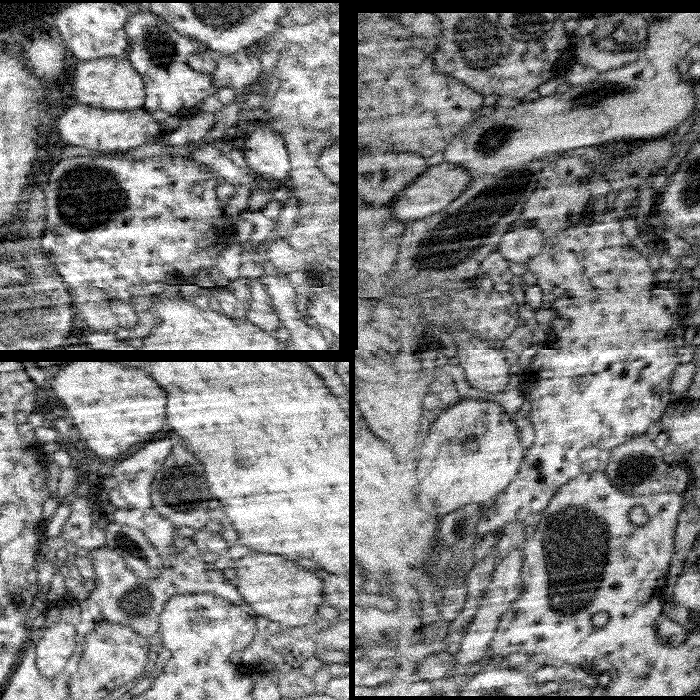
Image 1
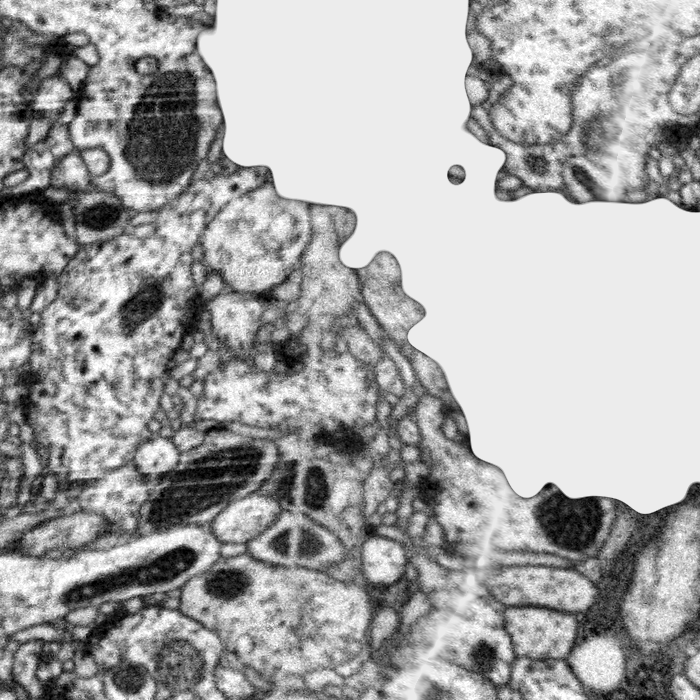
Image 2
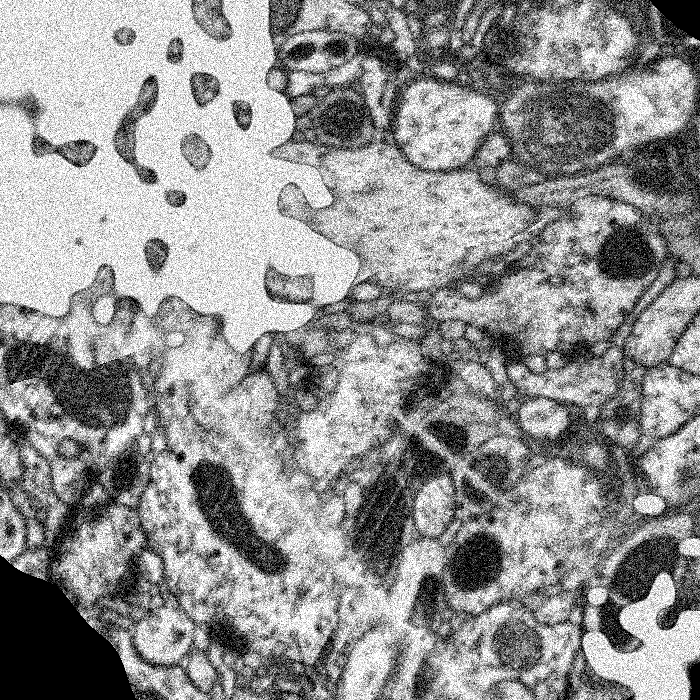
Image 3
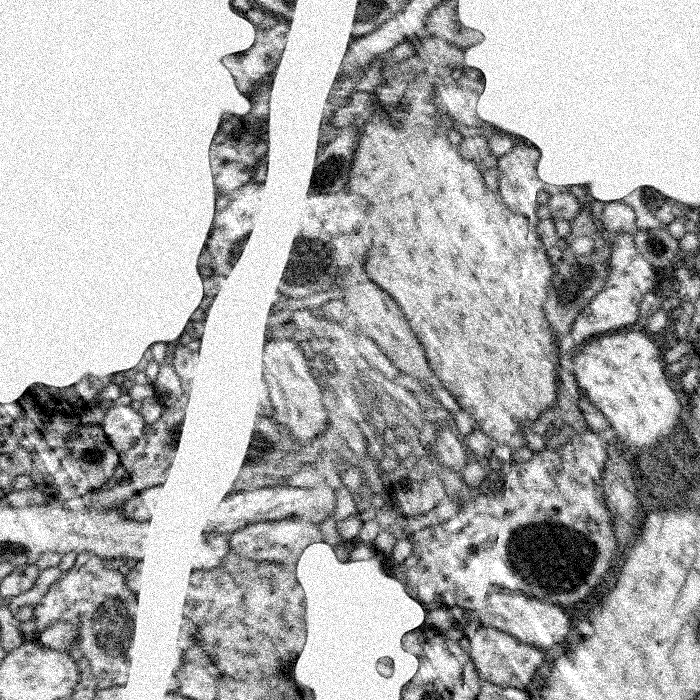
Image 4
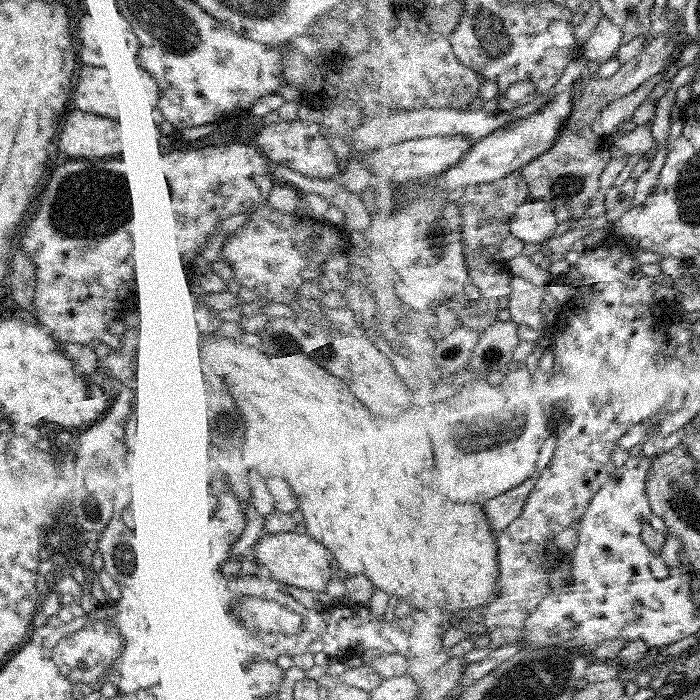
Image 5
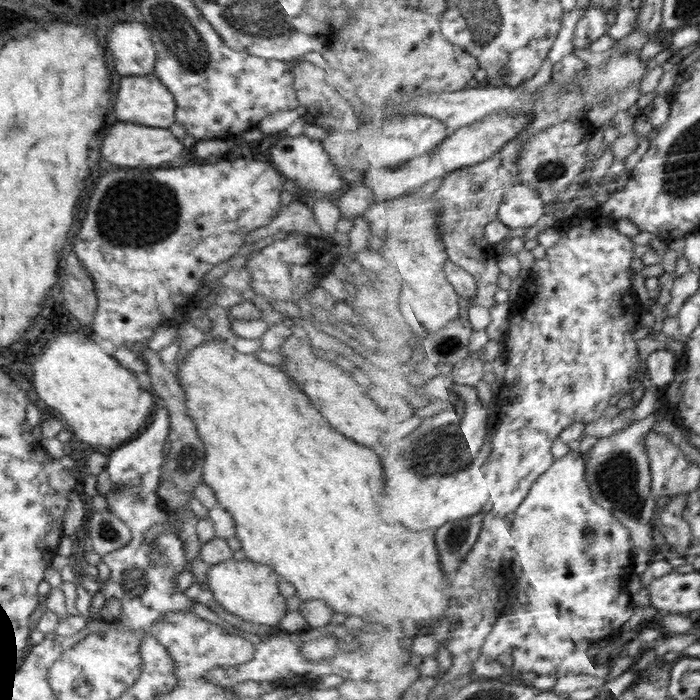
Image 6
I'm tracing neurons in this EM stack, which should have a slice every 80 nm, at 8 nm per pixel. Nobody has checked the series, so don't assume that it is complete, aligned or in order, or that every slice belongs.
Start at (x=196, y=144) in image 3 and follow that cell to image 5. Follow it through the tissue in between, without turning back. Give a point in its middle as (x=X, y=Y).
(x=295, y=559)

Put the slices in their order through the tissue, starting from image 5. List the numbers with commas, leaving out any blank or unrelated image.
5, 6, 4, 1, 2, 3

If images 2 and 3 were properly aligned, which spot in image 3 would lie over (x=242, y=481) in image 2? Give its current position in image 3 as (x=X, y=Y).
(x=399, y=490)

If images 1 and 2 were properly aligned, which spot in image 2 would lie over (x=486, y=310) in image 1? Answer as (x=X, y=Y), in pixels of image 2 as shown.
(x=229, y=400)

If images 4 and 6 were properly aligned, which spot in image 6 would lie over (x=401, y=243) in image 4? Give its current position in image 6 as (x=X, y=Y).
(x=355, y=497)

